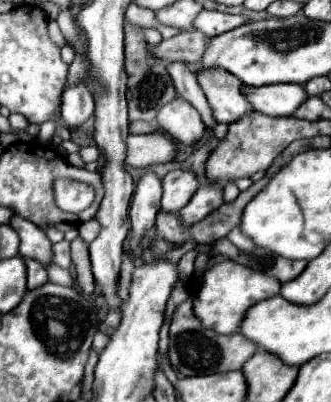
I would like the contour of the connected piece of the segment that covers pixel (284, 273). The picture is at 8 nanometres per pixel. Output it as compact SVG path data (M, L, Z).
M221 238L215 242L211 254L219 254L219 252L237 264L243 264L247 268L253 268L257 272L265 272L267 276L277 278L281 284L297 278L307 266L305 260L285 260L275 252L265 252L265 248L261 246L255 246L253 252L241 252L227 238Z

